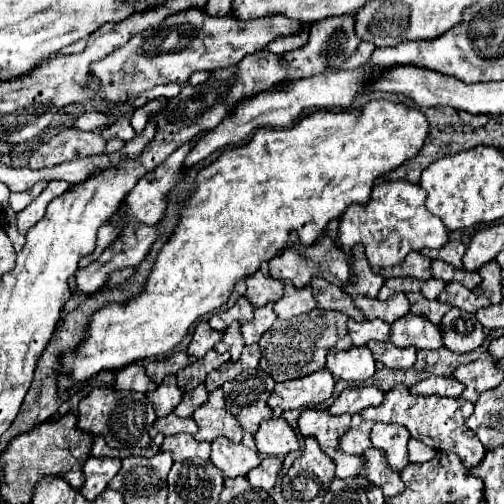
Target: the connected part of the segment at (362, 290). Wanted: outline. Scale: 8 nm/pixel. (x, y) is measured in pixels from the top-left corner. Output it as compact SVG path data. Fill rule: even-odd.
M356 260L354 272L352 272L352 284L348 284L346 292L376 298L382 284L384 284L384 278L378 272L372 272L366 260Z

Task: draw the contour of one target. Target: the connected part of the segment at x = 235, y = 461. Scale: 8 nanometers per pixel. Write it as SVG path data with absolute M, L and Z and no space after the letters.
M216 438L212 442L210 460L222 470L224 478L246 476L260 464L260 456L256 450L246 448L244 444L232 444L226 438Z

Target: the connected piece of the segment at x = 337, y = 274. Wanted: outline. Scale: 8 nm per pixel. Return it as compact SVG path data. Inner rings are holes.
M290 234L288 246L270 260L270 276L284 280L284 282L292 282L296 288L304 288L310 284L310 280L314 276L320 276L324 280L328 280L334 286L346 286L350 282L350 260L348 254L334 244L334 240L330 236L322 236L320 240L316 240L312 246L304 246L298 238L298 234Z

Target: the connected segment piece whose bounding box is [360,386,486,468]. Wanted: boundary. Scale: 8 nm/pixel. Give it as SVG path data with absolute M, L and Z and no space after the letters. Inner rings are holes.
M396 386L384 394L384 402L380 406L370 406L360 412L360 416L368 422L384 422L384 424L400 424L406 426L410 436L432 446L440 452L454 452L462 458L464 466L476 466L486 450L480 444L478 436L470 432L464 420L472 414L474 406L464 398L446 398L446 396L414 396L406 386Z

